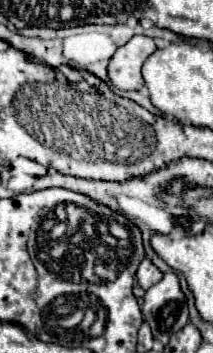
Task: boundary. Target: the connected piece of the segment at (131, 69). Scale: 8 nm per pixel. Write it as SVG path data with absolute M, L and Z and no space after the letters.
M146 35L132 37L126 45L122 45L108 65L110 81L122 91L138 91L144 87L142 65L156 51L156 41Z

